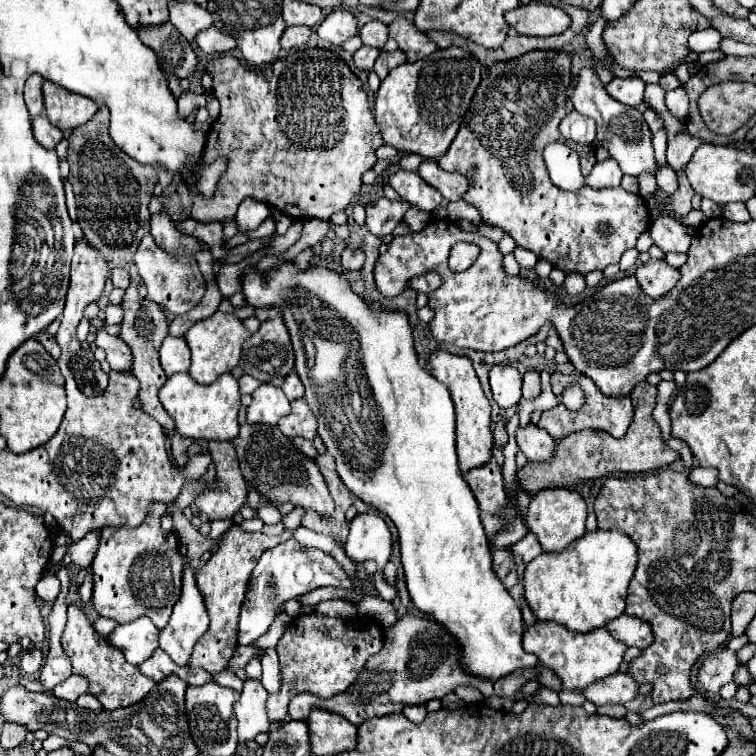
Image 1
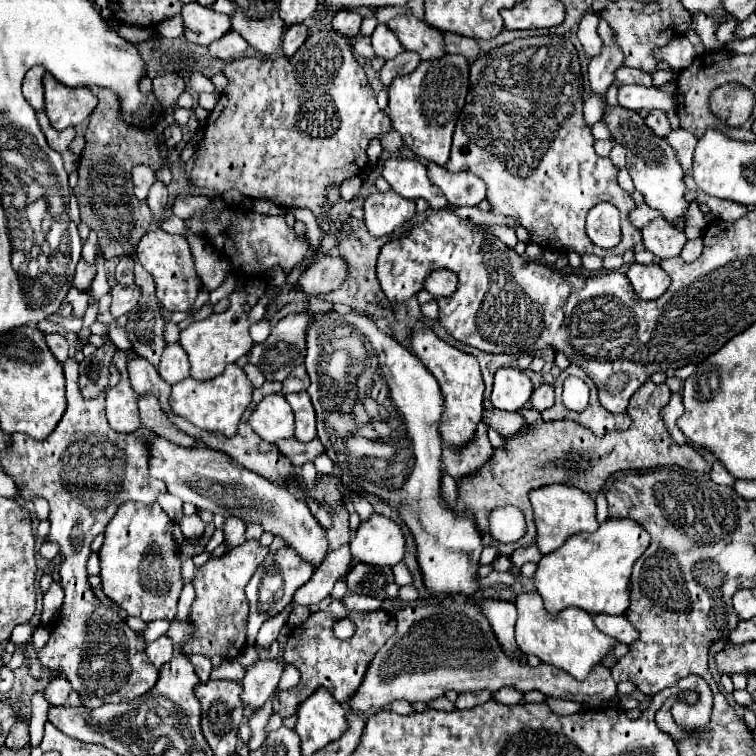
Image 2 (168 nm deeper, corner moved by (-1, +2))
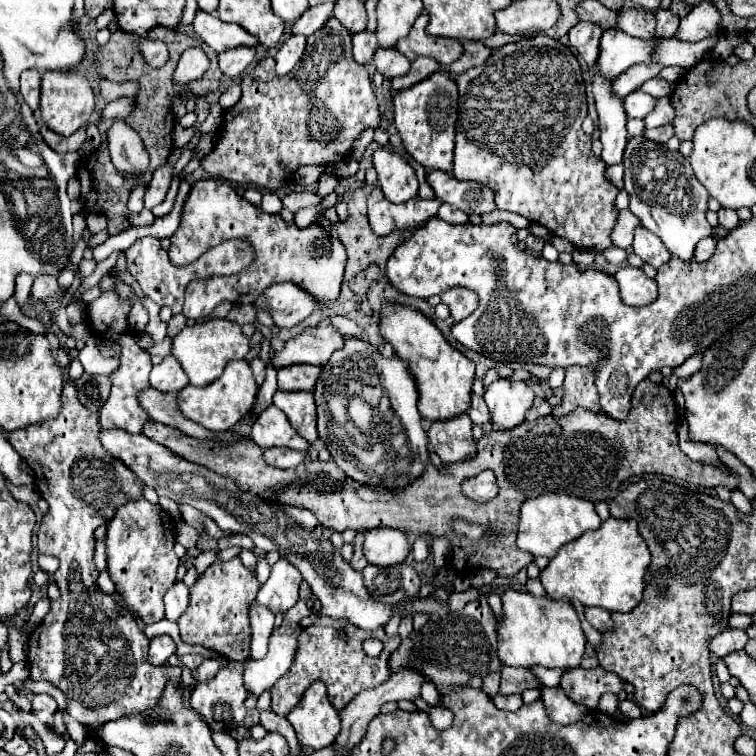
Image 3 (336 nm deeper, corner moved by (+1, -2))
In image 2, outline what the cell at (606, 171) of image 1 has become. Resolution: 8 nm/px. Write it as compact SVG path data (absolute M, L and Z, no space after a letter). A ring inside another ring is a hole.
M614 142L614 148L610 152L610 160L616 164L618 170L622 170L626 166L626 152L624 152L624 148L618 142Z

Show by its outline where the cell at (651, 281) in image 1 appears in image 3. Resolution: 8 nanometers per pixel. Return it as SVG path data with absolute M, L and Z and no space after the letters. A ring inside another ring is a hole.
M622 266L614 274L620 284L620 298L626 306L648 306L658 296L658 286L652 278L648 278L642 270L632 266Z

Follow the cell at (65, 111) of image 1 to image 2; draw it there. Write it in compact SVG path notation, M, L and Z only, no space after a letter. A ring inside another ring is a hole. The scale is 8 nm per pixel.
M52 74L44 76L44 100L46 114L56 130L82 124L98 104L88 88L68 88L54 80Z

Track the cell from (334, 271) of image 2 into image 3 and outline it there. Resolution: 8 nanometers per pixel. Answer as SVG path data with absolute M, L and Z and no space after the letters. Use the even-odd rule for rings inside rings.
M292 282L272 284L254 302L254 308L268 310L274 326L294 328L316 310L316 300Z

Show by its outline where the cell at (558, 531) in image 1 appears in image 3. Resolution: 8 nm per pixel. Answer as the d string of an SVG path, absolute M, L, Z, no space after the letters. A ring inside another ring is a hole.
M544 494L538 498L530 498L522 504L520 510L520 524L516 546L532 556L546 556L554 558L556 552L576 538L580 538L586 530L598 528L602 524L600 516L594 510L594 504L584 498L572 498L568 494Z

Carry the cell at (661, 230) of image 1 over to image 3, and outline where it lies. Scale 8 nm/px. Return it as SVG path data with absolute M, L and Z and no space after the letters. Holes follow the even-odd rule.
M638 226L634 230L634 242L632 242L634 254L638 254L646 264L660 268L664 262L668 262L672 256L666 252L664 244L660 244L660 238L656 234L648 232L644 226Z

